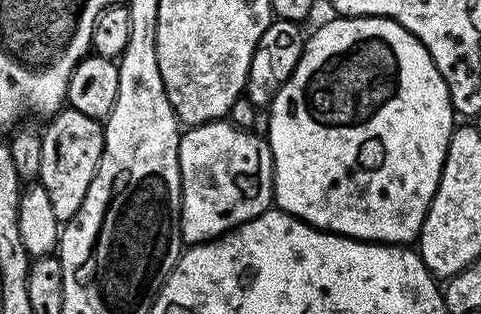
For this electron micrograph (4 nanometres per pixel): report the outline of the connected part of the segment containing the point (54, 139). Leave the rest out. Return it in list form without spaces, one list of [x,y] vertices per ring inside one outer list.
[[[62,109],[44,124],[41,132],[41,174],[40,186],[47,189],[47,198],[51,200],[51,206],[57,222],[64,225],[75,213],[79,213],[79,205],[83,205],[83,197],[87,197],[87,188],[91,186],[91,177],[95,177],[95,169],[101,160],[103,145],[105,144],[105,128],[100,122],[84,113],[72,109]]]

